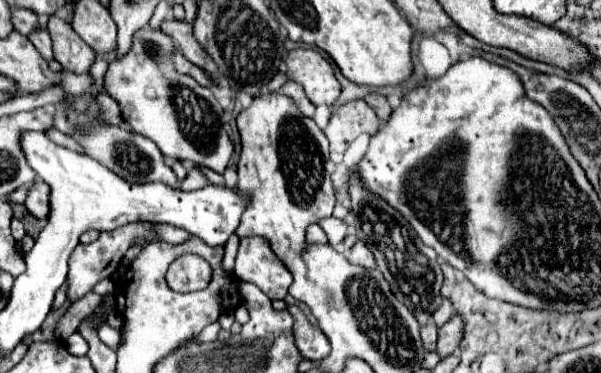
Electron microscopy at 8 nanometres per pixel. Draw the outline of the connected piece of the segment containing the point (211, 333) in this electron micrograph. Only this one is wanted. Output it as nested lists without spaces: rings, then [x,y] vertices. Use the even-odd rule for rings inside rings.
[[[211,323],[211,325],[207,325],[207,327],[205,327],[197,337],[195,337],[195,341],[197,341],[197,343],[199,343],[199,341],[201,341],[201,343],[215,341],[215,339],[217,339],[219,329],[221,329],[221,327],[219,327],[219,323]]]

